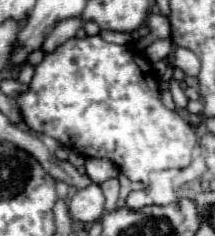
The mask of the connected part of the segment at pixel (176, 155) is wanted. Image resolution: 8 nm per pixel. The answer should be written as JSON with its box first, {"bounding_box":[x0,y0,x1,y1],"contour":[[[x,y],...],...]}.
{"bounding_box":[16,36,198,182],"contour":[[[86,36],[82,40],[70,38],[58,46],[54,54],[48,54],[36,66],[30,90],[20,94],[16,102],[24,122],[34,132],[46,134],[64,146],[72,146],[82,156],[112,160],[132,182],[148,182],[150,172],[156,170],[186,168],[192,160],[192,150],[198,144],[198,134],[184,116],[162,104],[158,76],[154,74],[152,64],[130,46],[110,44],[100,36]]]}

